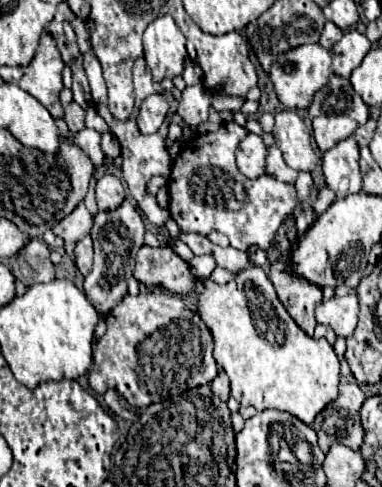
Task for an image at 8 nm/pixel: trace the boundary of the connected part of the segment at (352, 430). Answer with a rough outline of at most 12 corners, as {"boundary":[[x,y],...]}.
{"boundary":[[341,381],[339,397],[313,423],[323,453],[331,443],[359,449],[365,393]]}

